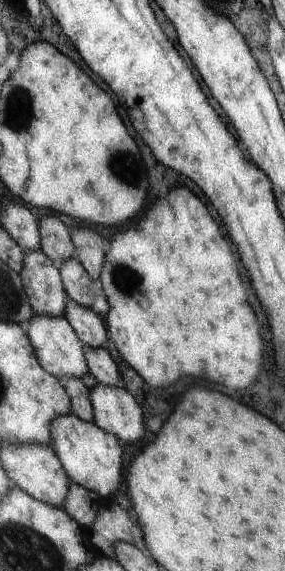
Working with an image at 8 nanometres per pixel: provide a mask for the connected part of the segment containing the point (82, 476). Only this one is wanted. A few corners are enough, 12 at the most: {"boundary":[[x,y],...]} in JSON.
{"boundary":[[73,413],[50,424],[70,480],[111,501],[123,474],[117,438]]}

